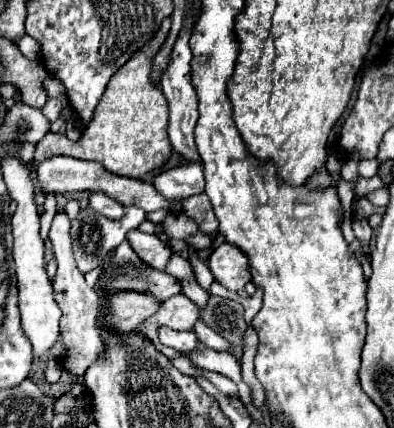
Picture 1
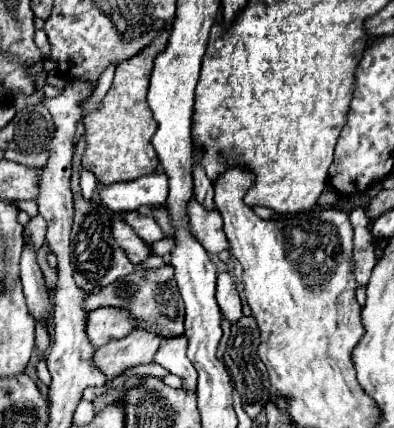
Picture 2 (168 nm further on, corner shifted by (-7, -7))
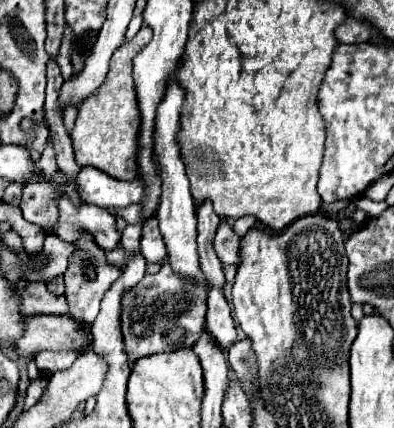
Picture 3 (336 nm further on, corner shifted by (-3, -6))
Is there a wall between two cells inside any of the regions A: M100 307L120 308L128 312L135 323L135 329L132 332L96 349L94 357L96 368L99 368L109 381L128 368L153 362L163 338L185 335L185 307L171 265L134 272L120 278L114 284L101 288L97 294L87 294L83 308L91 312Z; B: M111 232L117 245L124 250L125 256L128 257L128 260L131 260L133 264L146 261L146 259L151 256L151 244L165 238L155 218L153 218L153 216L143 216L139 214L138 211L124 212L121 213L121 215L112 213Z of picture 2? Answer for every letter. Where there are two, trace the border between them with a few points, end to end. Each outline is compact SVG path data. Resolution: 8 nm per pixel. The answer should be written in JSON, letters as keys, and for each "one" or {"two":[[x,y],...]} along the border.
{"A":{"two":[[135,329],[145,329],[162,338]]},"B":{"two":[[121,215],[132,230],[145,243],[150,245]]}}

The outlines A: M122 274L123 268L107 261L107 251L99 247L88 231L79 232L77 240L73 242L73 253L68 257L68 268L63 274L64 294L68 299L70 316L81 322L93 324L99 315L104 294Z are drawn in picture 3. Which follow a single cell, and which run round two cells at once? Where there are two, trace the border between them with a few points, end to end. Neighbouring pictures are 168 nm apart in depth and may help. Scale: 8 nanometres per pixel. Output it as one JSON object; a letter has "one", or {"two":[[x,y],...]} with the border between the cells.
{"A":"one"}

